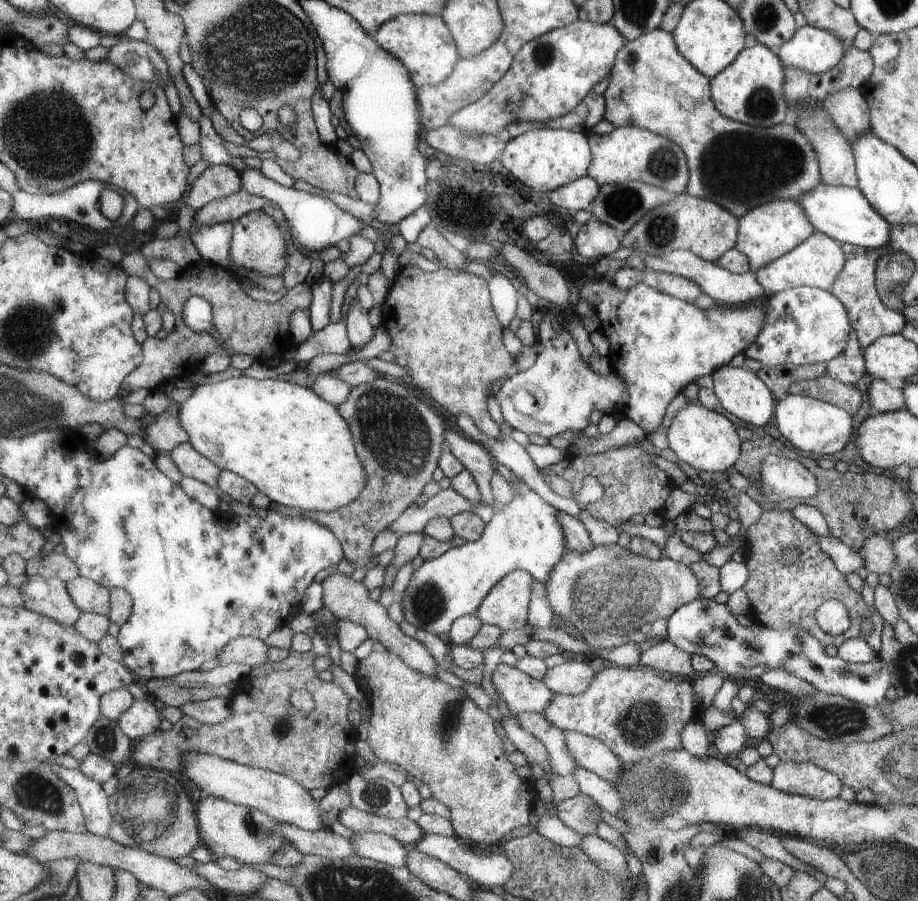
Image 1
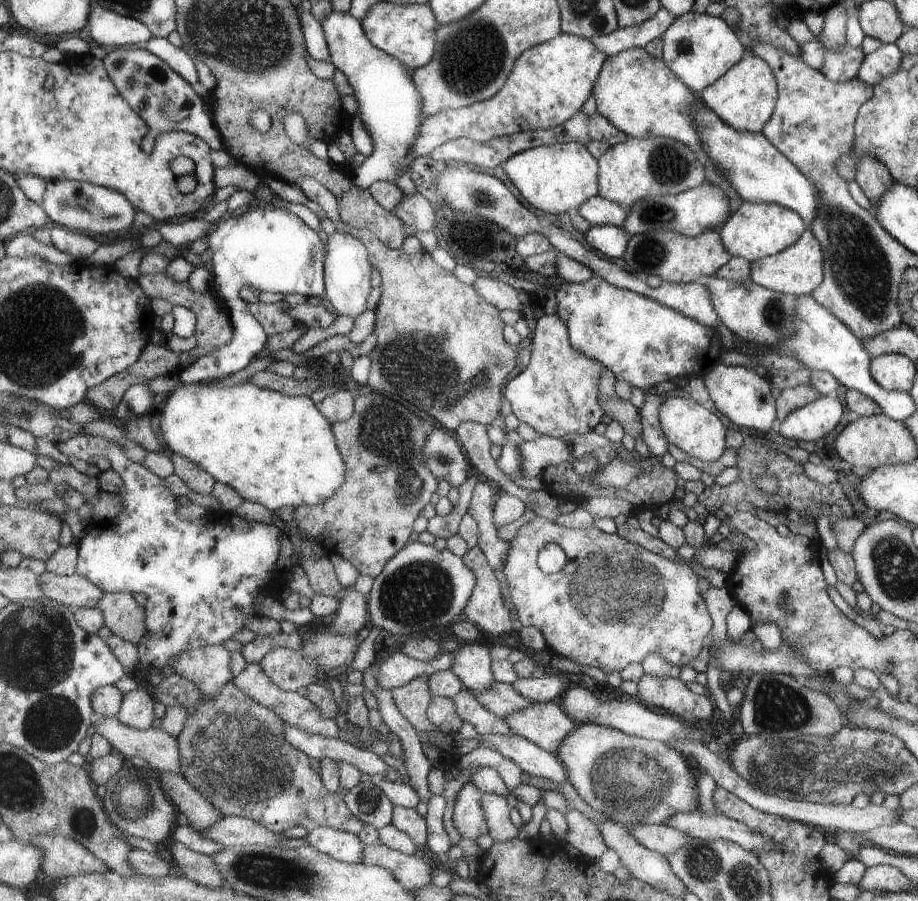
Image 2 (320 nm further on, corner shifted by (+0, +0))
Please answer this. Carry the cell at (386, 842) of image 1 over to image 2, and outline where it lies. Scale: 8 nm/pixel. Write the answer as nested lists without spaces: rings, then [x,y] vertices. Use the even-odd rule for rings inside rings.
[[[319,827],[308,832],[306,840],[313,848],[344,863],[362,862],[366,847],[357,834],[329,827]]]

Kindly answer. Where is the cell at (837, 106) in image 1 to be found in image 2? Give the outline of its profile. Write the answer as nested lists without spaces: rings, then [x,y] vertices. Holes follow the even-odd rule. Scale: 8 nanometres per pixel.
[[[864,155],[859,159],[855,157],[855,160],[857,168],[854,181],[875,208],[879,197],[893,184],[893,178],[888,168],[875,157]]]

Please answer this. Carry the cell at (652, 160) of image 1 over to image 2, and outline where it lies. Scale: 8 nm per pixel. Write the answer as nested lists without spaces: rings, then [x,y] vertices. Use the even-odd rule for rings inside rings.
[[[627,137],[623,142],[612,146],[600,162],[600,194],[603,198],[619,203],[628,209],[639,199],[655,195],[674,195],[697,187],[706,179],[706,169],[695,153],[682,142],[667,137],[647,137],[636,139]]]

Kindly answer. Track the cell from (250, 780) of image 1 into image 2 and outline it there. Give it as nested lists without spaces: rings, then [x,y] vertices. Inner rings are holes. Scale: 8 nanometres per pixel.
[[[96,717],[96,732],[103,735],[125,759],[130,756],[138,756],[157,770],[164,773],[169,771],[172,773],[182,774],[182,758],[180,756],[180,746],[178,737],[165,732],[161,727],[151,727],[141,730],[132,726],[127,726],[124,722],[115,717]]]

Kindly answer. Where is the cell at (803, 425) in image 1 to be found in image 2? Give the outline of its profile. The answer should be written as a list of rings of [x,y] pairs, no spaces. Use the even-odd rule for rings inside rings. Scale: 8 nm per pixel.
[[[836,394],[819,395],[818,399],[791,411],[780,422],[779,434],[789,440],[816,441],[837,426],[845,406]]]

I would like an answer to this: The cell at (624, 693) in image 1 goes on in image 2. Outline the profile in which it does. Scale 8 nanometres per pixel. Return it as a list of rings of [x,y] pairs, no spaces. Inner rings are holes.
[[[495,681],[490,689],[473,691],[475,697],[497,716],[503,717],[536,705],[530,698],[522,695],[513,684]]]

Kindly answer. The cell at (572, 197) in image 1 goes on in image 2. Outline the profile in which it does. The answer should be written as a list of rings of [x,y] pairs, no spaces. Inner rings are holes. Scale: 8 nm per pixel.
[[[597,195],[586,200],[582,206],[576,210],[594,225],[615,225],[623,226],[627,209],[619,203],[613,202]]]

